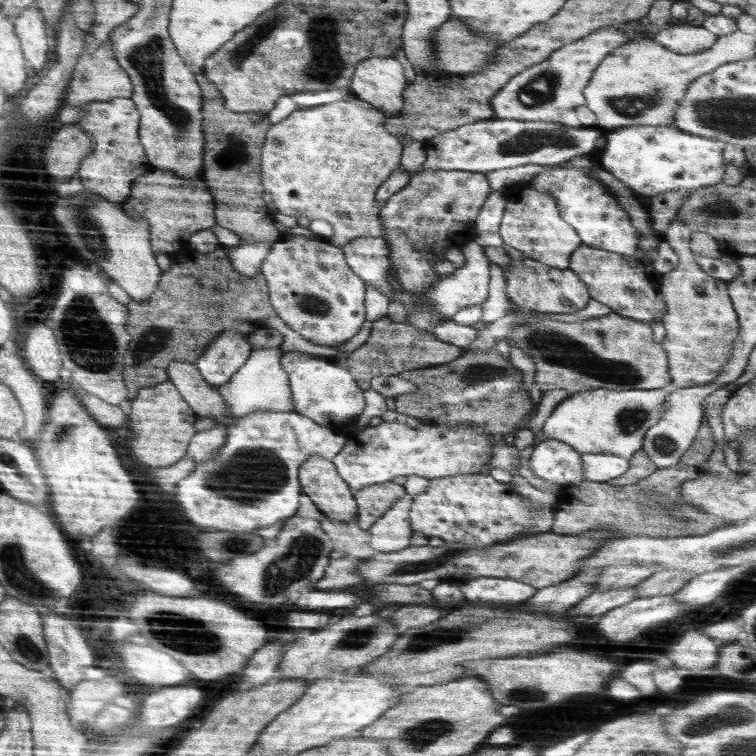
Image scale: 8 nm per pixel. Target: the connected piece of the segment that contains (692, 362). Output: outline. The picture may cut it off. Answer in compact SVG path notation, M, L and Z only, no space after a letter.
M674 216L664 234L664 240L679 256L676 269L662 275L660 297L667 305L662 348L668 359L671 386L675 389L698 387L712 382L730 359L732 343L740 333L740 320L727 292L727 283L704 272L691 249L692 231Z

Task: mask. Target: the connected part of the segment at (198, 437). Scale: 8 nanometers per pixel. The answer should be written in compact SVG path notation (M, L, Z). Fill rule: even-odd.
M217 423L214 428L204 431L196 431L188 444L186 455L191 457L194 463L199 464L210 459L212 451L222 447L226 442L227 426Z

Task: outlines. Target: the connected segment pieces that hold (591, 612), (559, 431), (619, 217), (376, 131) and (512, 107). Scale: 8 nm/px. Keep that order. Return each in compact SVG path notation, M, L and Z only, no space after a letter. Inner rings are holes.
M616 588L616 590L596 590L573 606L576 616L600 616L610 609L628 604L636 599L636 588Z
M667 387L658 390L606 390L598 388L576 392L566 397L553 410L536 435L534 444L542 440L558 440L583 454L613 454L630 459L642 448L646 431L660 421Z
M574 156L563 163L553 164L551 170L544 170L534 176L526 187L554 198L560 216L579 234L584 245L613 253L635 255L639 246L639 234L631 223L631 217L621 209L617 198L608 192L598 179L591 176L594 160L590 156Z
M351 93L348 98L324 107L304 108L288 114L282 122L269 126L260 155L263 190L272 195L278 213L294 218L326 220L334 229L329 242L342 249L354 240L384 237L380 219L384 203L377 202L376 192L396 170L403 147L396 136L384 130L386 115Z
M621 24L606 25L567 45L556 49L548 59L513 76L491 99L496 119L519 121L554 121L562 124L562 112L586 106L582 94L596 67L617 46L627 43L628 35Z

